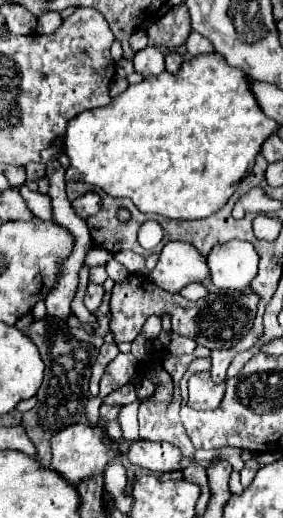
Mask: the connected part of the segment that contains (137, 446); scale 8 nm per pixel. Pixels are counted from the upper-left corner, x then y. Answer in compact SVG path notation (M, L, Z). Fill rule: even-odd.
M133 441L127 449L129 463L145 467L149 471L177 471L181 453L171 443L153 441Z

